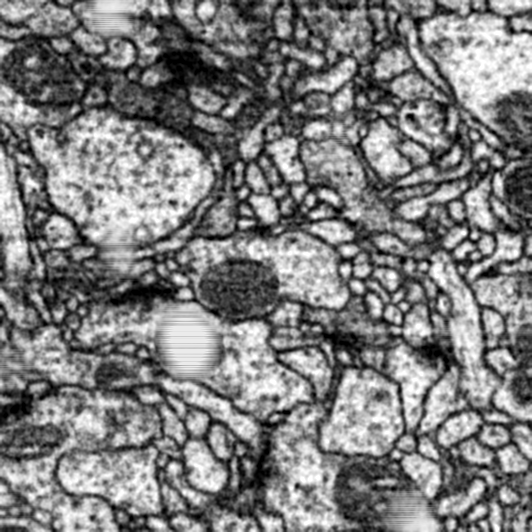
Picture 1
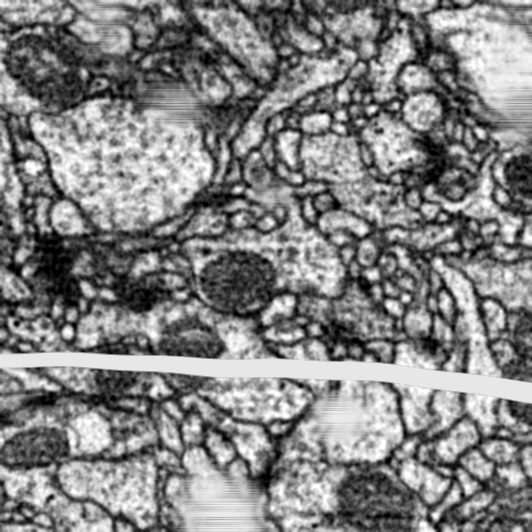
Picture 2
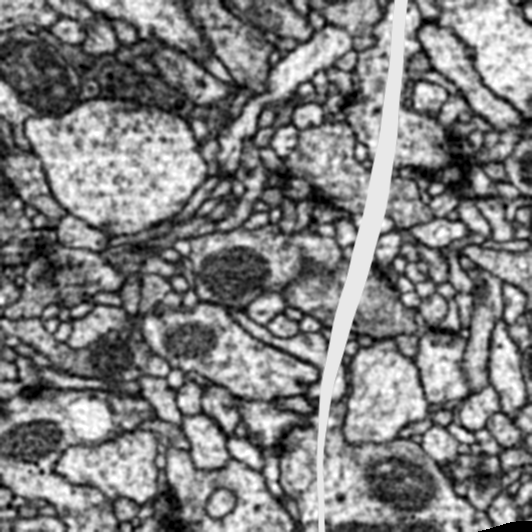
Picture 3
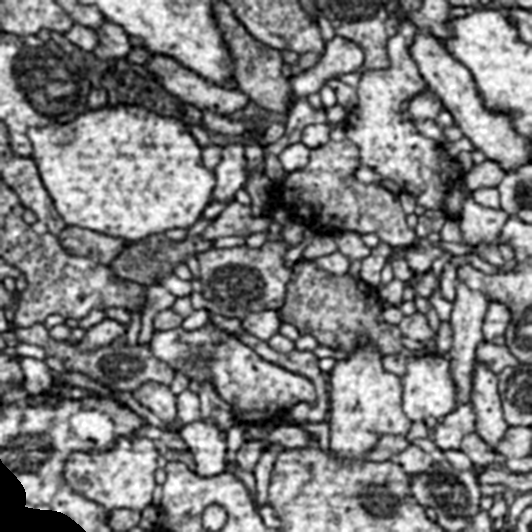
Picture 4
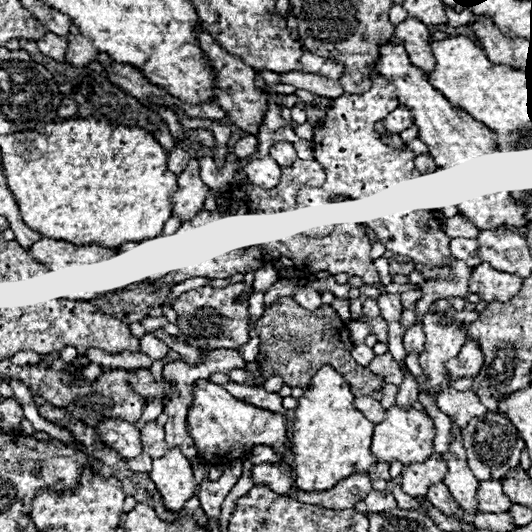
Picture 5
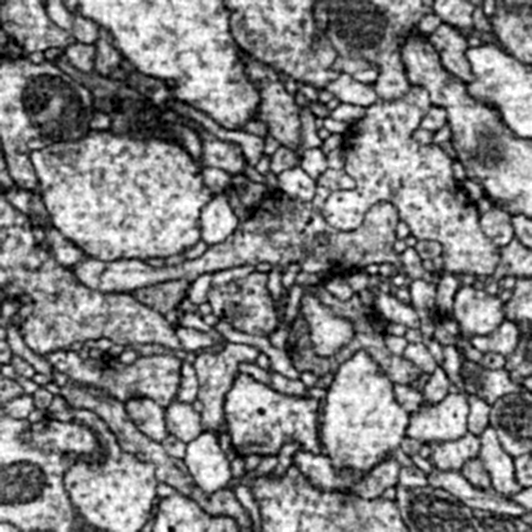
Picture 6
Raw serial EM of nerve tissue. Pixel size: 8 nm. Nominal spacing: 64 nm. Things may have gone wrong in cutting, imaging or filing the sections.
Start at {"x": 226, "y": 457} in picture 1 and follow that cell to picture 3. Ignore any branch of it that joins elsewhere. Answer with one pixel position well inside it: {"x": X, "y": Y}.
{"x": 216, "y": 405}

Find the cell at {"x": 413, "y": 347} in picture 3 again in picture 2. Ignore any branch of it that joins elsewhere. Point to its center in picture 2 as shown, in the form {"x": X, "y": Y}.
{"x": 384, "y": 350}

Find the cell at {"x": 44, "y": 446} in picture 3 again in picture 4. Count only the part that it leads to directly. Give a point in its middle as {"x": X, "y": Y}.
{"x": 28, "y": 442}

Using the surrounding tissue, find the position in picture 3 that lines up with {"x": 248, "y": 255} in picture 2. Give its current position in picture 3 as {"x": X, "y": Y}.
{"x": 243, "y": 248}

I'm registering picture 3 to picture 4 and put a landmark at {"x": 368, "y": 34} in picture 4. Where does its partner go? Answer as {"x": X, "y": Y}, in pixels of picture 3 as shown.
{"x": 359, "y": 16}

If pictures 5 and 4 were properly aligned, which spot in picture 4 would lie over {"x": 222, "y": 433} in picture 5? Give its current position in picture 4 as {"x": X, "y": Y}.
{"x": 256, "y": 396}

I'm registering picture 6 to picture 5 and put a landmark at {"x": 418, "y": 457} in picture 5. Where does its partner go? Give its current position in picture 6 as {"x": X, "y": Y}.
{"x": 450, "y": 436}

